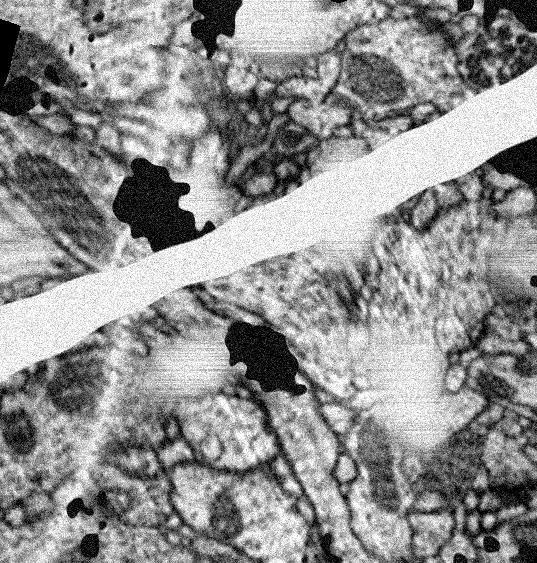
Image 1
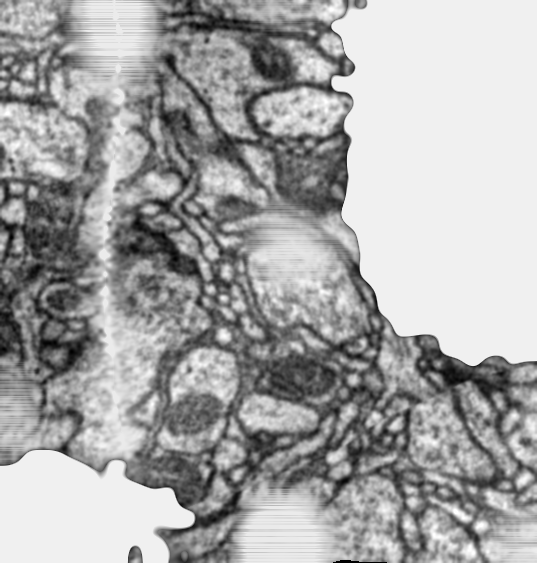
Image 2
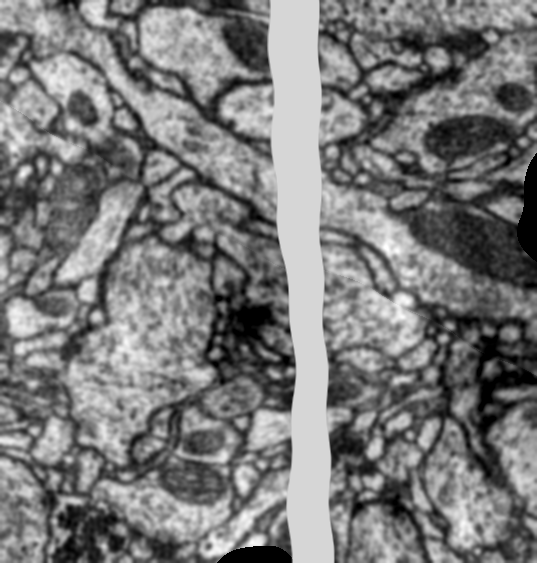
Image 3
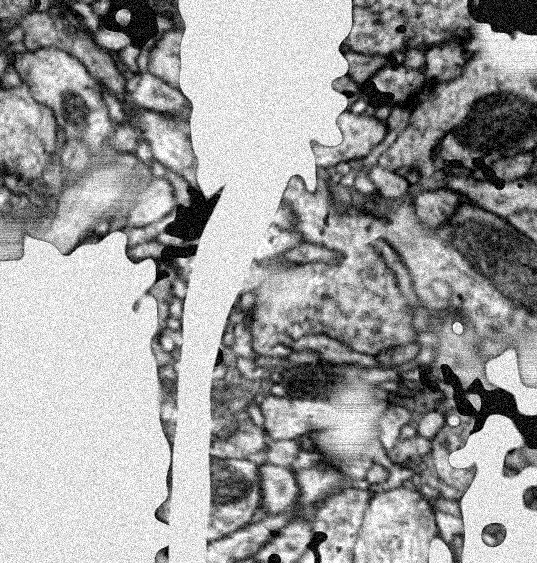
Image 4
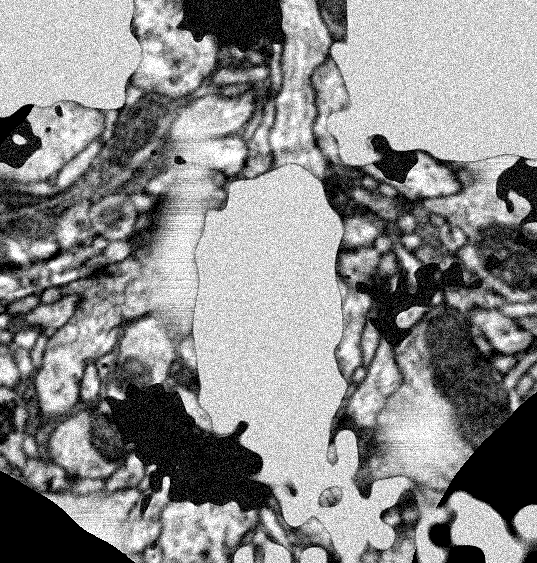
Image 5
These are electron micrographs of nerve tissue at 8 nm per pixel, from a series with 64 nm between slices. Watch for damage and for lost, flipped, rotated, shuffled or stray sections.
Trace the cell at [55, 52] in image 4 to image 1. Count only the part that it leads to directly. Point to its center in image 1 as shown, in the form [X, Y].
[379, 495]

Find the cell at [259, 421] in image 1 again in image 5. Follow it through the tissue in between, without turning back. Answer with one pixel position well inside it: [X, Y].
[415, 174]

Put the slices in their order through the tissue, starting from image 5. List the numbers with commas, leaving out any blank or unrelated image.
5, 2, 4, 3, 1

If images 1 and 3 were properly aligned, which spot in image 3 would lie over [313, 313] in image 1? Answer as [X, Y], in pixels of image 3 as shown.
[278, 285]

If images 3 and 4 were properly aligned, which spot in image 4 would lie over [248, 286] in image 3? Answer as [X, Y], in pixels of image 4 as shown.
[259, 285]

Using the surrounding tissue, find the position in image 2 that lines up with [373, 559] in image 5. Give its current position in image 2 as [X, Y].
[510, 452]

